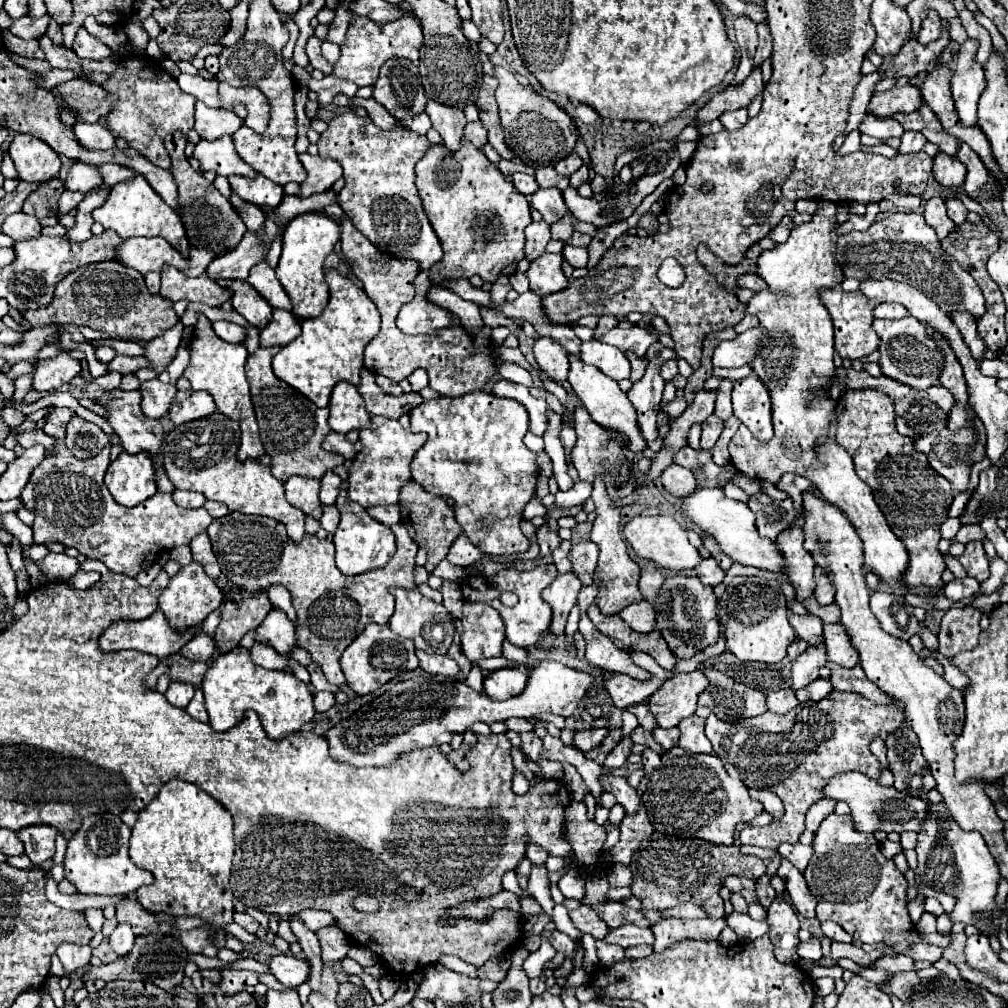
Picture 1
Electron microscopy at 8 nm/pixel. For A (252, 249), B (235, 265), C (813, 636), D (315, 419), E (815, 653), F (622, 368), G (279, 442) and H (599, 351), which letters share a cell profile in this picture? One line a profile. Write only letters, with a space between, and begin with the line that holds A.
A B
C
D G
E
F H

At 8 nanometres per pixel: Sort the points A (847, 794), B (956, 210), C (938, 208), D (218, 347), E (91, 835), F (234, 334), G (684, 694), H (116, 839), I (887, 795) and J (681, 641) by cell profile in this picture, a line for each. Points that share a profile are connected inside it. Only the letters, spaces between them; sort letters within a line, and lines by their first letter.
A I
B
C
D
E H
F
G
J

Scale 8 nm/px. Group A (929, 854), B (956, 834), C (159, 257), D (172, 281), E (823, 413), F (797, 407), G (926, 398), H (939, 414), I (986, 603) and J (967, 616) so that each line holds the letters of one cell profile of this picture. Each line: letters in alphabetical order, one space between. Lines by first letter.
A B
C
D
E F
G H
I
J

